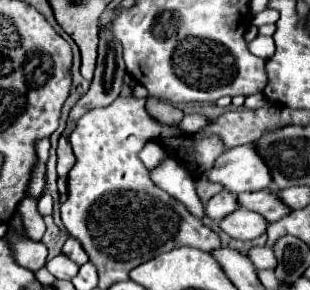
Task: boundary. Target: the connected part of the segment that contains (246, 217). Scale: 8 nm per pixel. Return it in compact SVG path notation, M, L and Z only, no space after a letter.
M238 208L236 212L228 214L220 220L220 228L238 240L254 240L260 234L266 232L268 220L264 216L258 216L258 212L250 212L244 208Z

